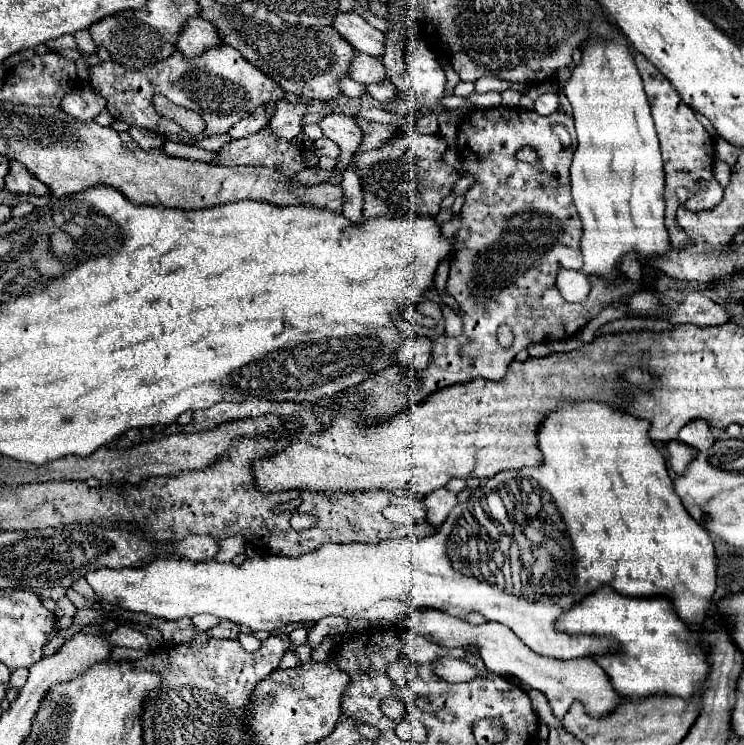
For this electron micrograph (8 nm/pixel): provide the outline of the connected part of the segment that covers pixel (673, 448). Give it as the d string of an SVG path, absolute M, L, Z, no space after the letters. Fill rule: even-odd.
M673 440L673 442L667 442L667 454L669 454L669 466L671 466L677 474L681 474L681 472L685 470L687 462L691 462L691 458L695 458L697 452L691 450L689 446L685 446L683 442Z

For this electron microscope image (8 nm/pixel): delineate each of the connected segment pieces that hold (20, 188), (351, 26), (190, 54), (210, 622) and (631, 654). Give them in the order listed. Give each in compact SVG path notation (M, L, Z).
M9 160L9 174L5 176L5 188L9 192L17 192L17 194L35 194L35 196L47 196L49 188L39 182L31 172L27 172L27 168L17 162L17 160Z
M339 12L333 20L333 28L359 52L365 52L369 56L383 56L385 46L385 34L377 28L369 26L357 12Z
M199 16L185 20L177 40L177 48L183 52L185 58L195 58L203 54L205 48L211 48L217 44L221 44L217 30Z
M201 614L201 616L193 616L191 622L193 622L193 628L195 628L197 632L203 632L203 630L209 630L209 626L217 626L217 624L219 624L219 618Z
M609 586L599 588L595 594L583 600L583 604L575 604L571 610L567 610L559 622L559 630L567 634L593 634L593 636L607 636L619 640L623 652L621 654L609 654L609 656L593 656L593 660L607 672L613 688L627 700L647 698L653 694L669 694L669 696L681 696L691 698L691 694L701 692L703 682L707 678L707 654L703 650L703 644L693 638L693 632L685 626L685 622L679 622L679 618L673 612L673 606L667 598L627 598L621 594L615 594Z

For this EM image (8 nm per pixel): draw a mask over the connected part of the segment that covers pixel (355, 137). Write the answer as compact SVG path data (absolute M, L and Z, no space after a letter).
M327 114L319 122L319 126L321 126L323 134L327 138L331 138L341 148L339 162L336 165L337 174L328 180L332 184L337 184L342 180L341 171L351 162L353 154L357 152L361 140L363 140L363 130L357 126L355 118L349 118L349 116L343 116L343 114Z

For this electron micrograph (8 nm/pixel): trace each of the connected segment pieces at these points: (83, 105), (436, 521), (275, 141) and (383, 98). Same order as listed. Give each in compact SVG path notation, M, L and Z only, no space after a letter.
M83 88L77 92L65 94L61 108L79 120L93 120L105 108L105 102L93 88Z
M439 488L431 494L427 494L423 502L427 506L427 520L433 528L439 528L447 520L447 516L451 514L451 510L459 504L457 494L447 488Z
M265 126L259 134L235 140L217 152L219 164L271 166L283 172L287 178L293 178L305 168L301 154L303 150L299 146L271 134L269 126Z
M369 84L367 94L371 94L379 102L385 103L397 94L397 88L393 84Z

